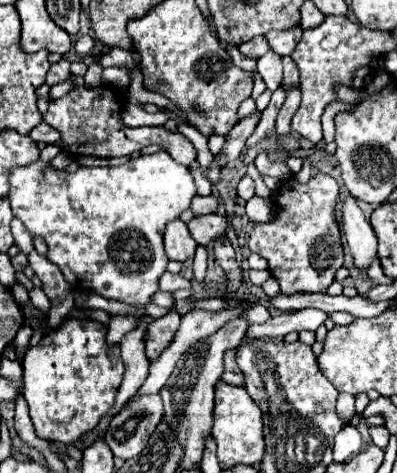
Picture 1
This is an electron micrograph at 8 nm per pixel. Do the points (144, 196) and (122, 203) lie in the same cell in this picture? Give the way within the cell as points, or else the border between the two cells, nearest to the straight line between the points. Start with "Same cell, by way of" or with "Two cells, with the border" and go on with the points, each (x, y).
Same cell, by way of (133, 202)

